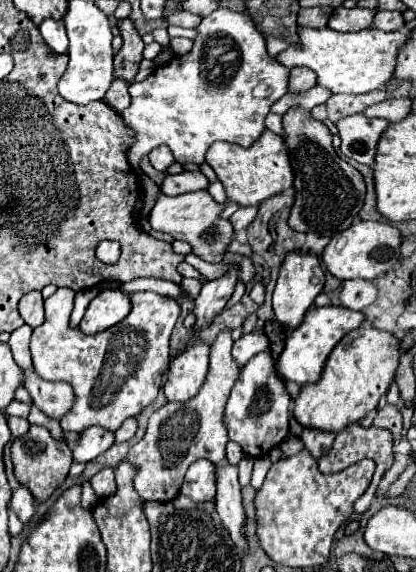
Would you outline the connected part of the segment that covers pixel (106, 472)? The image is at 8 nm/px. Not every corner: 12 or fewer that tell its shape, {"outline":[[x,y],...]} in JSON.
{"outline":[[102,469],[90,479],[100,499],[116,492],[114,469]]}

